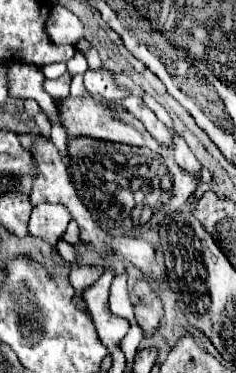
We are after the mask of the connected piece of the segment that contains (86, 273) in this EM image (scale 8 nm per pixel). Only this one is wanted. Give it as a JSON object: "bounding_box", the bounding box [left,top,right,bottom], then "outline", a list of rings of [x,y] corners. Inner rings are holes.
{"bounding_box":[69,265,103,294],"outline":[[[102,265],[98,266],[98,270],[95,270],[95,268],[80,268],[78,270],[74,270],[71,272],[69,278],[72,286],[75,289],[75,294],[76,292],[80,292],[80,287],[82,289],[82,293],[84,289],[88,288],[91,286],[103,273],[103,267]],[[81,280],[83,281],[83,284],[80,284]],[[81,285],[81,286],[80,286]],[[83,285],[83,286],[82,286]]]}

